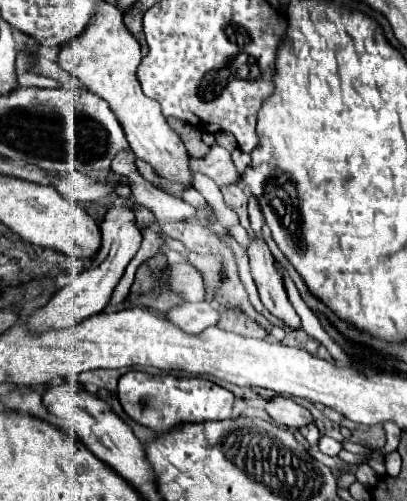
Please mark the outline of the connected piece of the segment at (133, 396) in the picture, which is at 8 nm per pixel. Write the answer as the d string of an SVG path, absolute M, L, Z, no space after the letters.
M127 371L119 379L117 391L123 411L139 425L149 427L155 433L173 431L183 423L225 421L231 419L233 393L215 385L209 379L199 377L175 377L175 375L149 375L143 371Z

